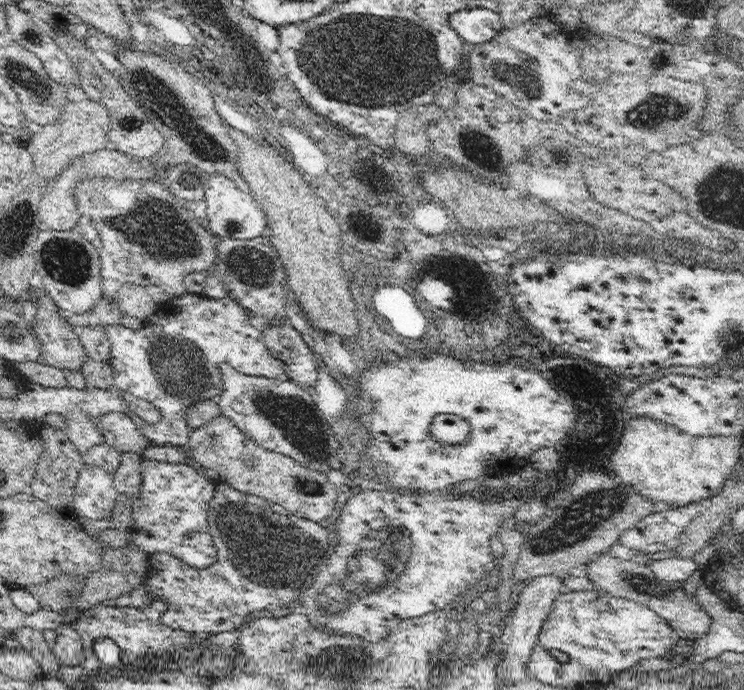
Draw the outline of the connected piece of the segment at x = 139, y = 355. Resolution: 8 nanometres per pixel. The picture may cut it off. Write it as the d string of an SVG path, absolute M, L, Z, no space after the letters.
M186 294L186 296L180 296L175 300L169 300L166 304L160 305L156 310L155 314L146 320L146 324L141 329L130 329L124 326L114 326L107 325L104 328L104 332L108 337L107 340L110 340L111 350L110 354L112 358L108 361L112 370L113 370L113 379L114 384L120 388L120 390L130 390L130 394L134 394L134 396L138 396L138 398L142 398L142 400L146 400L146 402L150 402L150 404L154 404L160 412L162 412L162 418L158 422L158 426L154 426L154 424L144 424L140 418L138 418L138 422L136 424L140 424L144 430L140 430L140 432L144 433L150 441L156 442L157 444L165 444L168 445L168 438L188 438L189 431L186 430L186 426L184 426L184 410L192 404L192 402L196 402L198 400L206 400L206 399L217 399L219 394L222 392L222 379L220 378L220 374L218 368L220 364L228 364L232 366L235 370L242 372L243 374L250 374L256 376L266 376L268 378L276 378L284 376L285 373L285 363L278 358L275 358L271 355L270 349L265 345L265 339L263 336L263 332L259 332L252 326L252 322L250 322L250 318L252 317L252 313L249 309L246 309L244 306L241 306L236 300L231 300L230 298L202 298L202 296L194 295L194 294Z

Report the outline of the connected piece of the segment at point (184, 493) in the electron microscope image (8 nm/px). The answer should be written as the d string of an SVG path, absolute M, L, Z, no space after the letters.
M146 457L140 458L140 490L132 497L132 526L129 537L135 548L148 554L170 553L182 563L195 569L205 569L217 561L218 549L206 529L206 506L212 498L214 483L200 474L191 464L166 464Z

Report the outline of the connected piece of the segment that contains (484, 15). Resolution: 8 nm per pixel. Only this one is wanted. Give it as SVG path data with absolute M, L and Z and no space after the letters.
M481 7L456 10L449 16L449 23L463 41L473 44L488 42L504 28L499 10Z

